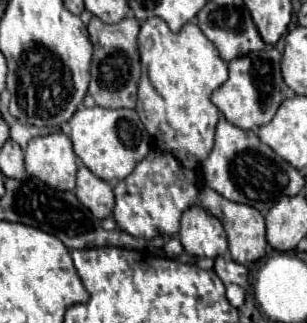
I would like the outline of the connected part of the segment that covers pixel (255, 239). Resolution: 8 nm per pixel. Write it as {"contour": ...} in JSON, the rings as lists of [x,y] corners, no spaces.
{"contour":[[[202,186],[198,192],[198,204],[202,204],[210,214],[216,214],[216,218],[220,218],[224,222],[224,230],[228,236],[228,244],[230,244],[230,254],[236,262],[240,264],[248,264],[254,262],[258,258],[262,258],[266,254],[266,226],[264,226],[264,216],[246,204],[238,204],[238,202],[230,202],[226,198],[222,198],[220,194],[216,194],[212,188]]]}

